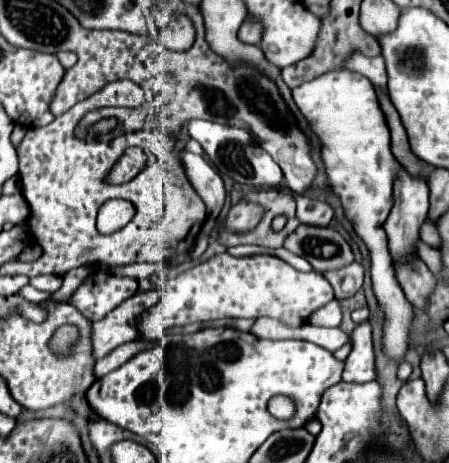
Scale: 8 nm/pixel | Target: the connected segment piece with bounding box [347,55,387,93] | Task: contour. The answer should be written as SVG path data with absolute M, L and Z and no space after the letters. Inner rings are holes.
M361 55L351 57L347 63L347 69L365 75L375 85L375 89L387 93L387 73L385 73L385 63L381 57L375 57L375 59L367 59Z

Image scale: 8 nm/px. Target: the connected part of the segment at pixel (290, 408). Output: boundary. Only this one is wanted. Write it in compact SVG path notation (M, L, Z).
M275 395L269 401L269 413L277 419L291 419L295 415L295 403L291 397L285 395Z

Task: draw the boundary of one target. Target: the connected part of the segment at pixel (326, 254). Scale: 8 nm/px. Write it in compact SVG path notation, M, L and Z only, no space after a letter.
M299 225L285 239L285 249L305 257L319 273L347 267L355 261L349 243L333 227Z

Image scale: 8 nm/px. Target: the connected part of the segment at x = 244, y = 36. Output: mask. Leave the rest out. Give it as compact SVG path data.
M249 17L243 21L241 29L239 29L239 39L245 41L245 43L251 43L251 45L259 45L261 43L261 37L263 37L263 25L261 21Z

